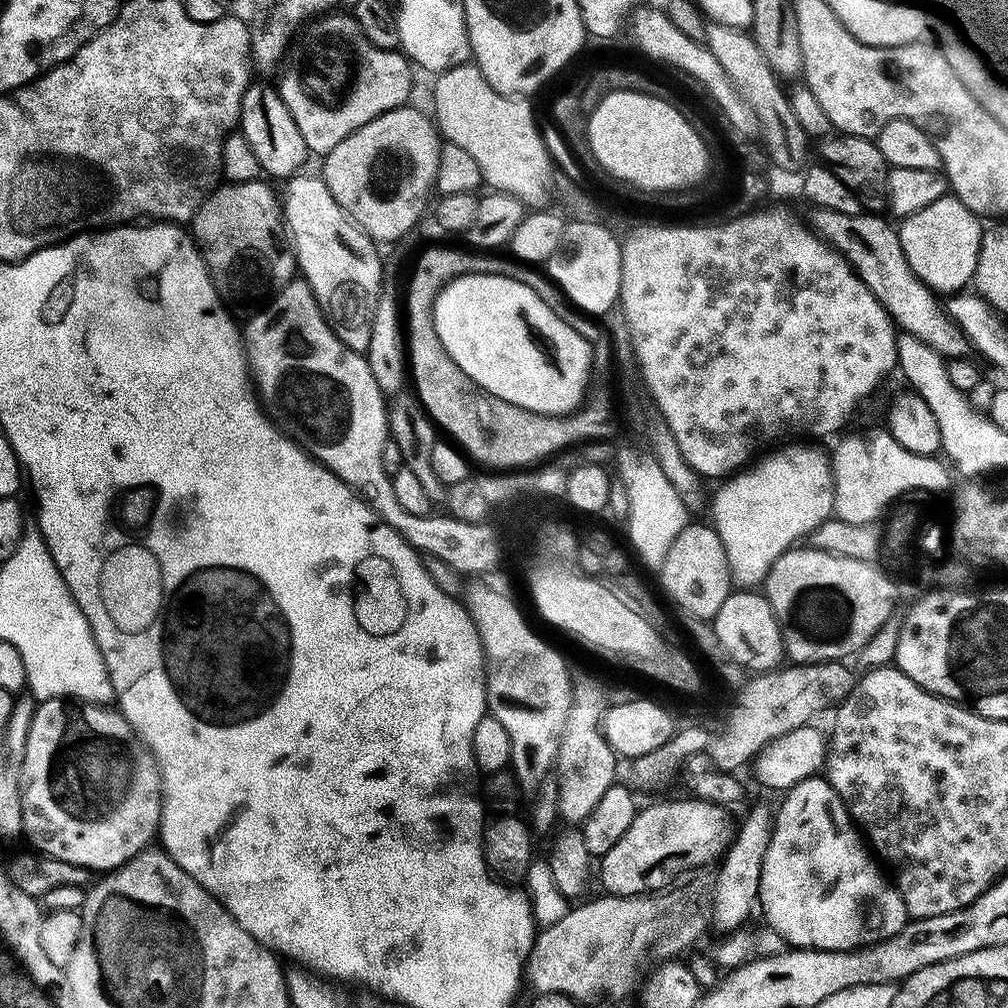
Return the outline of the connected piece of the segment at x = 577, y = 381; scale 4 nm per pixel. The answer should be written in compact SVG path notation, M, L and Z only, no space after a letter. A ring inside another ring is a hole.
M470 274L469 276L459 276L457 280L451 280L436 293L434 299L431 301L430 328L431 331L432 328L436 331L436 336L440 339L437 340L439 347L446 350L448 357L451 358L483 392L489 392L490 395L502 398L514 406L522 406L526 410L534 410L538 414L550 414L551 416L564 416L568 412L575 412L576 409L584 403L584 397L590 388L590 379L588 380L588 376L591 377L593 375L593 355L590 346L586 342L586 338L582 338L582 336L578 334L578 330L566 326L566 322L562 322L562 318L558 318L558 314L554 314L554 310L550 310L550 306L546 306L546 302L542 302L542 298L538 298L538 294L534 294L534 290L530 290L530 286L522 286L522 282L514 282L514 278L495 276L494 274Z

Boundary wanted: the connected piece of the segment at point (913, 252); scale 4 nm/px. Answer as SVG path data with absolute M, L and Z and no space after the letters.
M951 194L930 202L926 210L903 217L898 224L902 254L910 262L910 270L917 281L936 292L959 293L972 284L972 275L977 266L982 220L966 205Z

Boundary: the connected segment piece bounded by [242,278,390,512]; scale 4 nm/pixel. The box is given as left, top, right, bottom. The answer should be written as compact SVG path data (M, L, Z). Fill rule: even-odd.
M293 278L282 291L276 293L263 308L253 311L252 316L248 320L248 325L243 325L242 339L244 342L244 352L248 356L248 370L252 377L254 391L267 415L271 417L277 428L286 436L291 436L313 460L317 460L319 464L330 469L334 475L342 482L346 482L346 486L352 489L357 496L360 496L370 506L370 510L380 512L380 480L382 482L389 479L385 469L382 467L382 448L390 439L390 429L388 427L388 409L386 395L380 391L378 383L375 382L374 376L371 374L373 365L368 362L368 356L350 350L340 339L334 334L334 330L330 330L330 326L324 320L322 310L318 306L314 298L310 286L305 284L303 279ZM322 366L352 366L352 372L322 372Z

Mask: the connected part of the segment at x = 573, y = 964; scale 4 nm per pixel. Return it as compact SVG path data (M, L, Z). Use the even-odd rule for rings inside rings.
M684 883L642 896L600 894L597 900L588 900L577 908L576 905L569 907L564 918L545 927L532 943L532 953L528 955L526 965L526 980L532 983L531 991L536 994L557 992L577 1002L596 1000L599 996L624 1000L632 991L635 993L657 962L671 961L679 957L676 956L679 952L687 953L714 917L709 889L700 884Z

